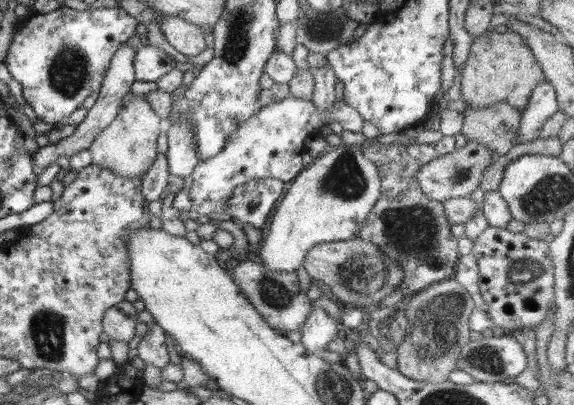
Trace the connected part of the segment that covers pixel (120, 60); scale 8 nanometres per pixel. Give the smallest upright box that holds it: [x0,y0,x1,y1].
[32,41,136,169]

